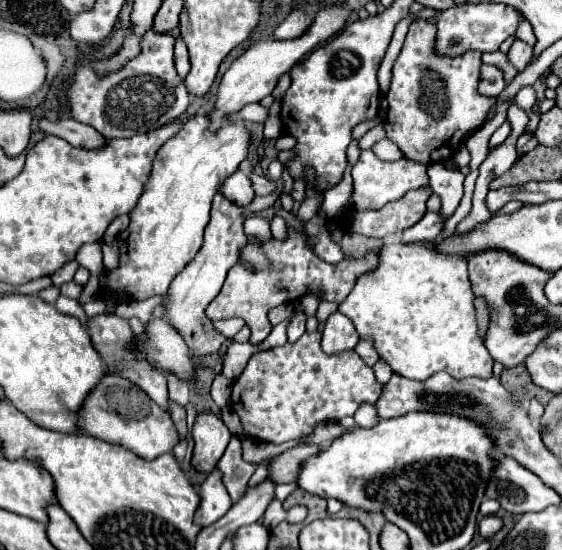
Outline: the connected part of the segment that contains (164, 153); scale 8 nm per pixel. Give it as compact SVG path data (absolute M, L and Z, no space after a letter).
M191 117L185 121L177 135L173 135L157 151L149 181L139 197L137 207L129 213L129 227L119 233L119 265L115 269L105 269L99 273L99 293L109 301L143 301L153 295L165 295L169 283L177 273L195 257L203 245L203 231L209 223L209 211L213 195L225 183L227 175L237 171L237 165L247 157L249 149L249 129L247 125L223 125L215 135L205 133L207 119Z

